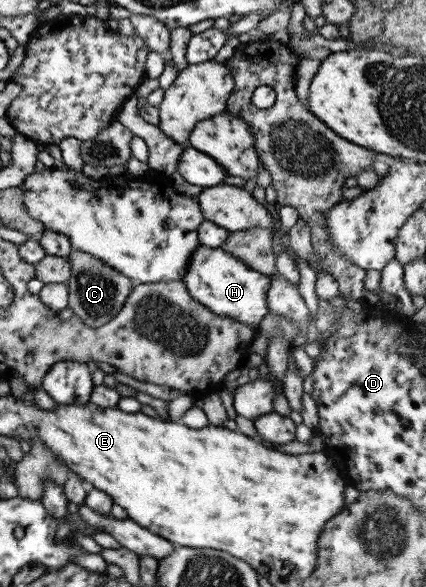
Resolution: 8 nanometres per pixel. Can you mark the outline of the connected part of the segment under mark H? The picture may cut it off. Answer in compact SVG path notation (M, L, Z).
M199 246L191 255L180 281L194 301L201 303L216 315L230 316L242 324L251 326L255 331L264 314L268 313L266 291L270 277L249 269L242 260L219 248Z

